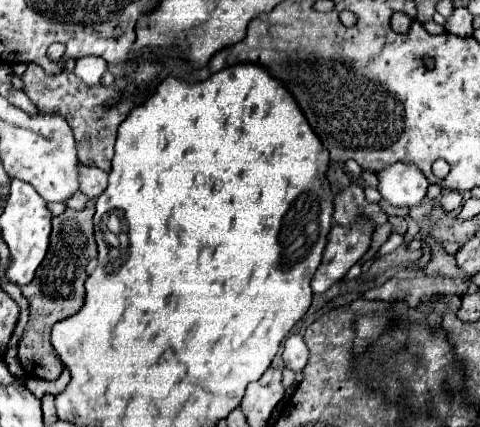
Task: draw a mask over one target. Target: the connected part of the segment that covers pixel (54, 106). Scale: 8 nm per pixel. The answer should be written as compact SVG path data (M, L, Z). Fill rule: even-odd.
M28 64L22 78L24 78L24 92L36 104L38 110L56 112L68 122L68 126L72 128L74 138L76 138L76 150L78 150L80 162L86 166L96 166L96 168L102 168L108 172L112 166L110 164L112 156L114 156L116 130L118 130L120 122L126 118L126 114L134 108L134 102L142 96L142 94L132 94L132 98L122 96L122 88L130 80L120 78L112 86L100 86L100 84L98 86L86 86L72 72L48 76L36 64ZM112 98L114 98L114 102L108 106L108 102Z

